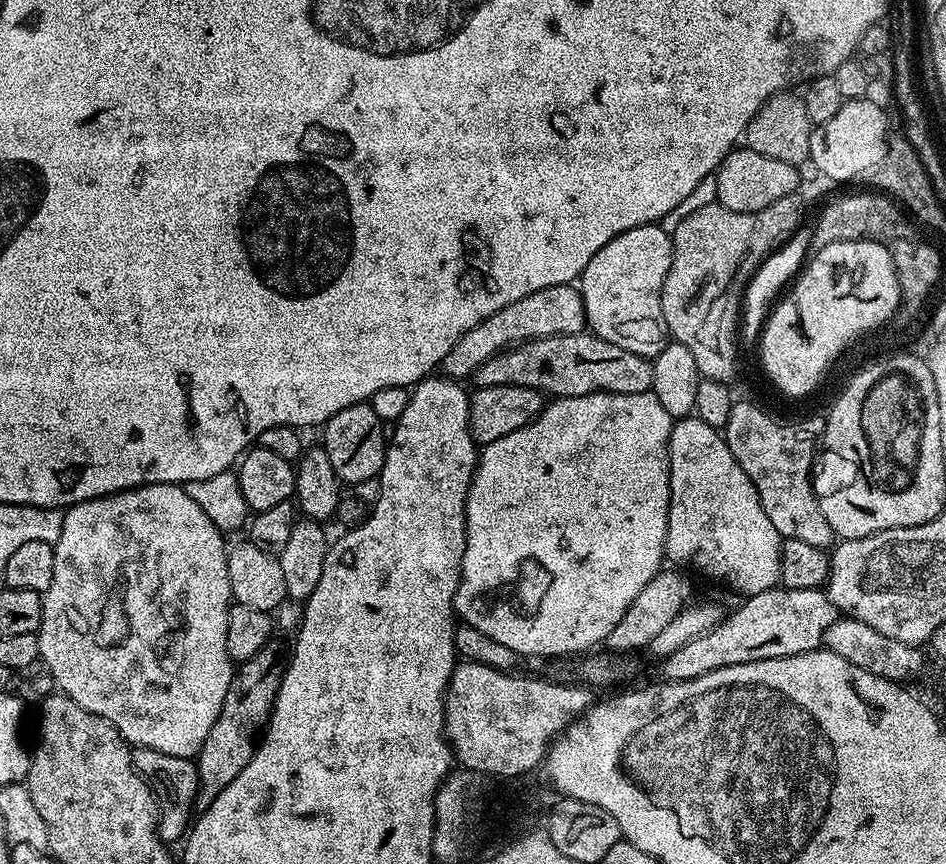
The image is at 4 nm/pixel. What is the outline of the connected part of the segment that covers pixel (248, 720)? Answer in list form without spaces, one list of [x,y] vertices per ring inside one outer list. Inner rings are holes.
[[[270,642],[266,647],[258,652],[252,659],[243,661],[239,668],[233,673],[230,687],[226,690],[226,699],[222,704],[222,711],[218,714],[218,719],[210,728],[203,744],[199,748],[196,756],[196,778],[197,792],[194,806],[197,811],[204,811],[209,808],[211,802],[242,772],[243,767],[250,762],[253,750],[258,742],[260,733],[268,723],[269,714],[272,711],[274,698],[277,696],[280,685],[280,674],[282,671],[282,658],[278,656],[275,643]]]

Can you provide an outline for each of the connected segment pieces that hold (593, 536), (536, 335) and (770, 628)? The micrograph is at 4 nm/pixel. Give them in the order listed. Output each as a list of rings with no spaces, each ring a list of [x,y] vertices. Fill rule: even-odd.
[[[595,392],[594,394],[586,394],[585,396],[561,396],[553,399],[551,402],[545,403],[540,413],[526,426],[522,426],[522,430],[514,430],[514,434],[506,434],[506,438],[498,438],[494,442],[483,445],[483,447],[479,449],[476,457],[476,472],[472,475],[470,490],[468,491],[466,506],[464,507],[466,550],[462,554],[460,585],[458,586],[456,597],[452,603],[455,615],[459,617],[463,623],[474,626],[474,630],[482,630],[482,634],[486,634],[486,638],[494,638],[494,642],[502,642],[502,646],[514,650],[522,658],[528,658],[528,656],[568,658],[573,654],[584,654],[589,650],[595,649],[597,646],[603,645],[608,639],[610,630],[614,630],[614,626],[618,626],[618,622],[622,622],[622,614],[626,614],[626,610],[630,610],[630,602],[634,602],[634,598],[638,598],[638,594],[642,594],[642,586],[646,586],[646,582],[650,582],[650,578],[654,578],[657,572],[661,571],[663,564],[660,563],[665,563],[666,560],[664,543],[666,542],[666,526],[668,525],[668,511],[670,510],[668,439],[672,433],[673,423],[674,417],[665,410],[662,402],[658,402],[658,398],[652,392],[643,392],[642,394]]]
[[[572,284],[546,286],[542,290],[534,290],[534,294],[526,294],[526,298],[518,298],[518,302],[510,302],[510,306],[502,306],[502,310],[490,314],[490,318],[474,326],[474,330],[466,330],[466,334],[450,346],[439,371],[449,380],[464,382],[467,376],[468,379],[475,377],[476,371],[487,360],[517,344],[551,336],[578,336],[585,328],[584,303],[579,287]]]
[[[777,586],[740,603],[744,604],[729,611],[716,628],[687,642],[662,660],[665,681],[702,678],[710,674],[710,670],[722,670],[726,666],[817,651],[824,643],[826,630],[830,630],[838,618],[827,591],[819,588],[794,590]]]

